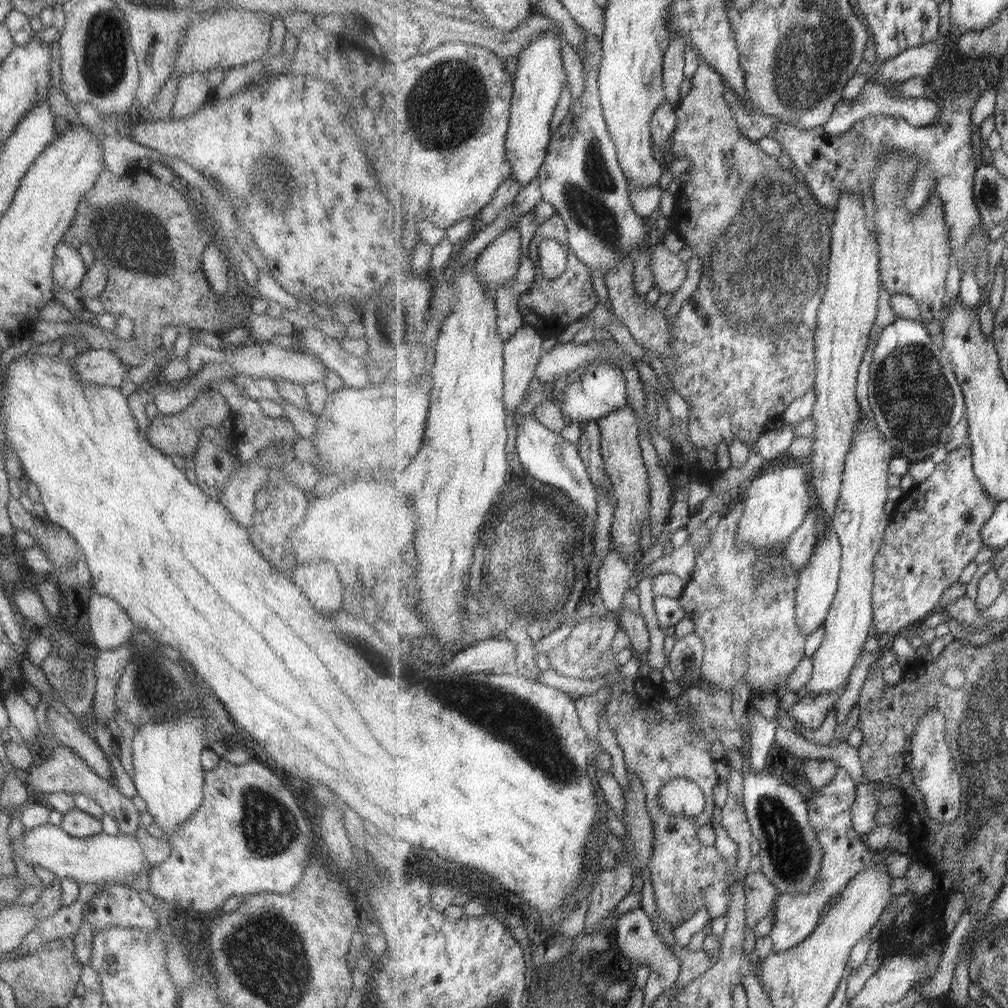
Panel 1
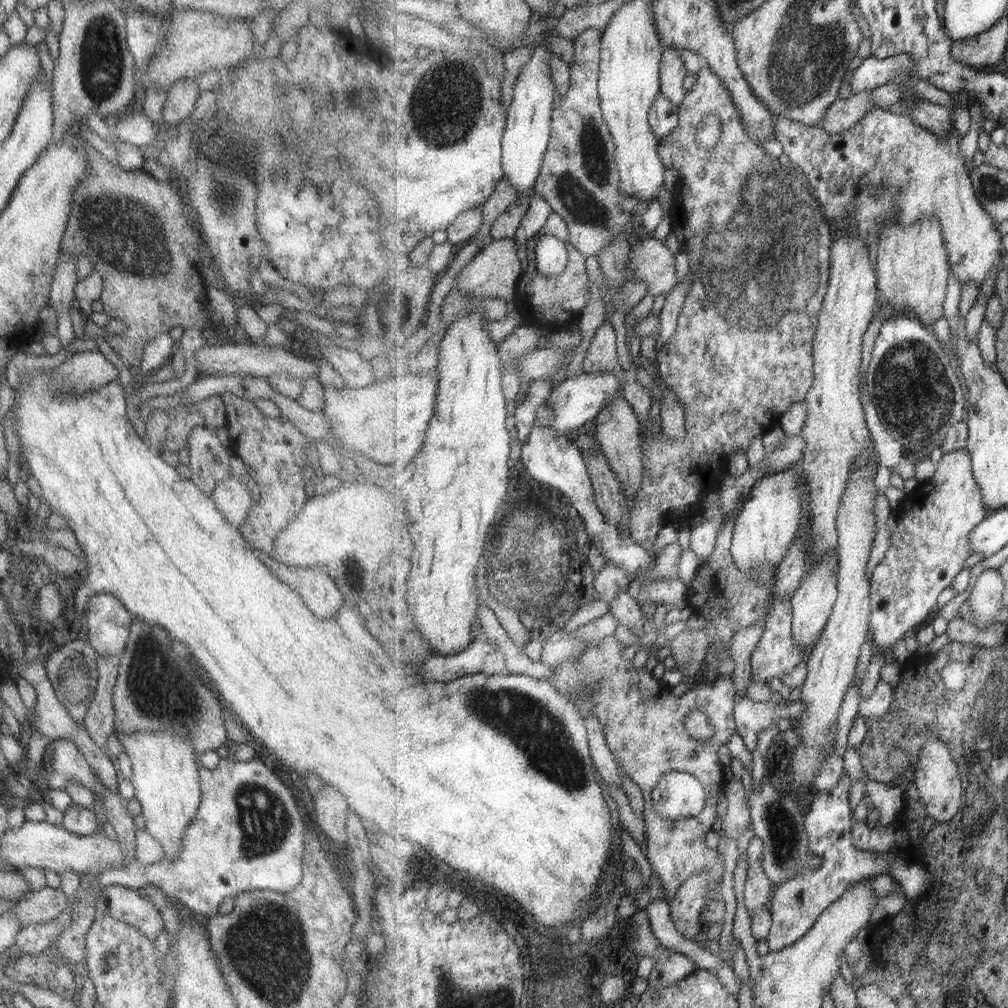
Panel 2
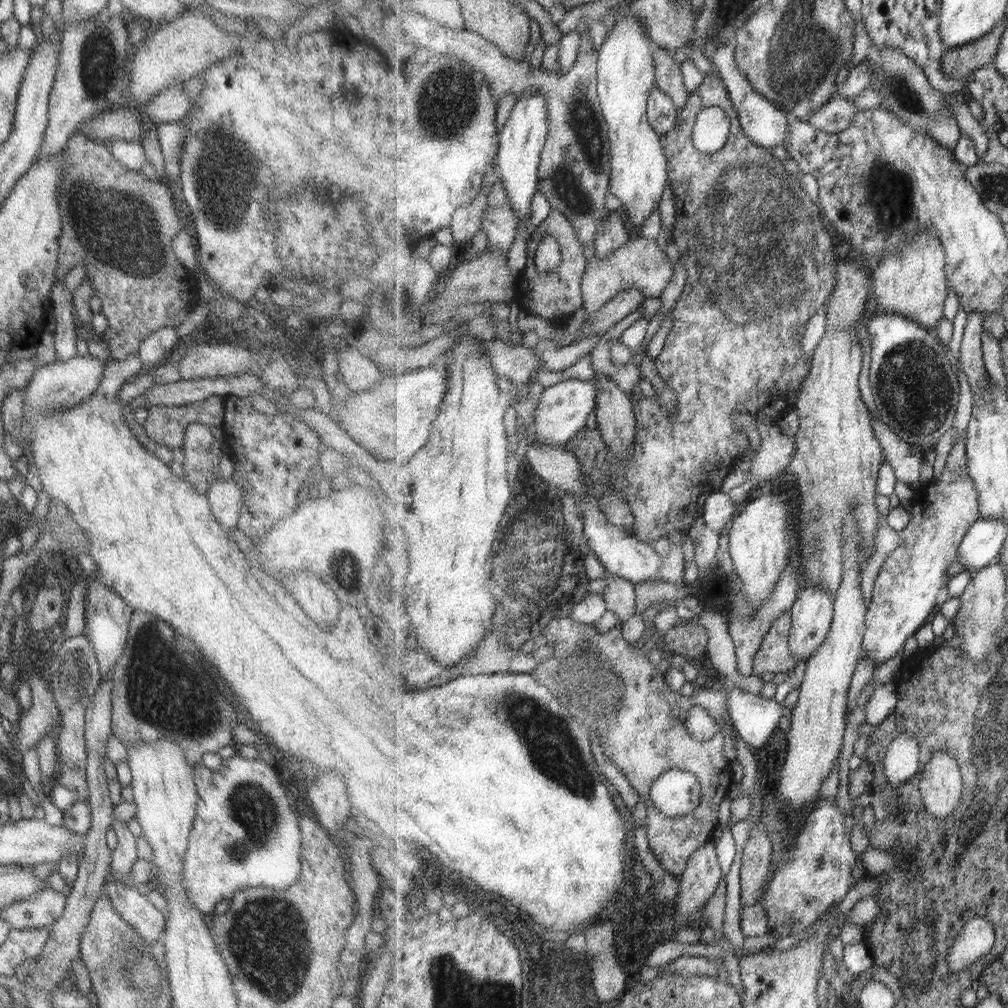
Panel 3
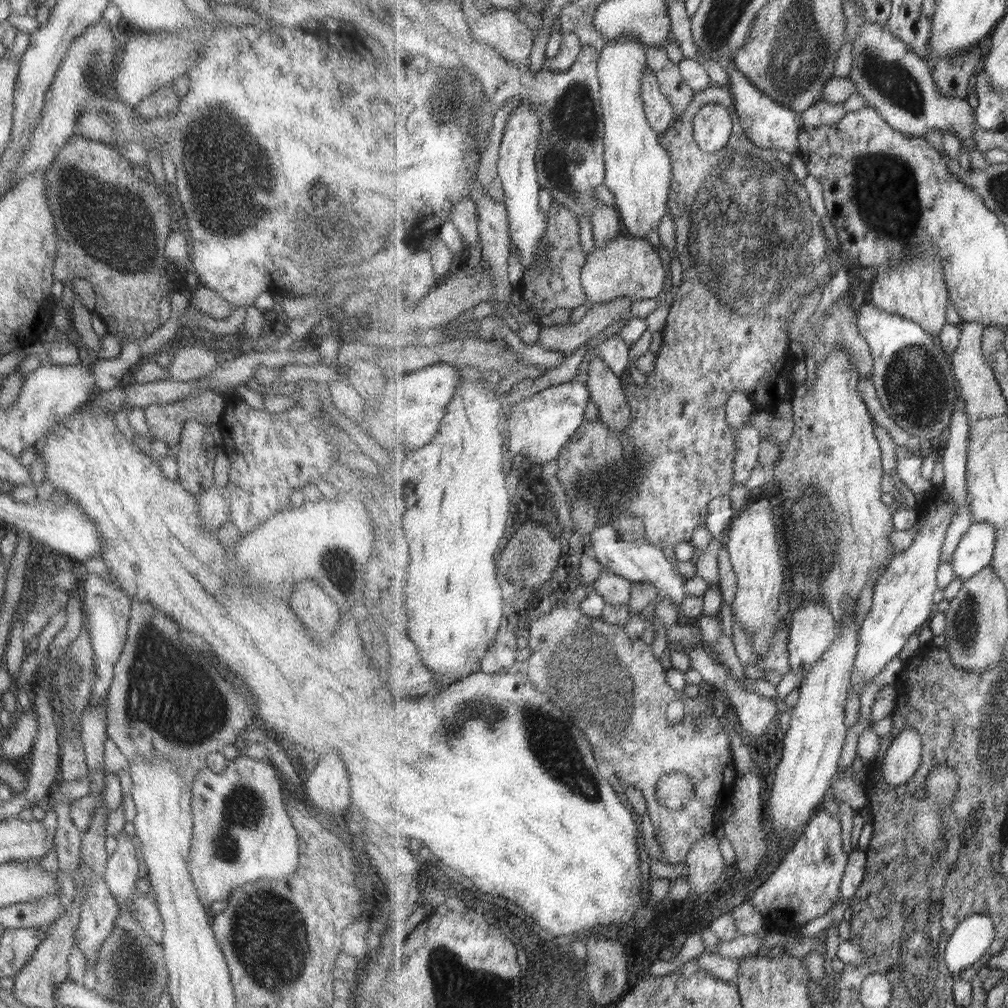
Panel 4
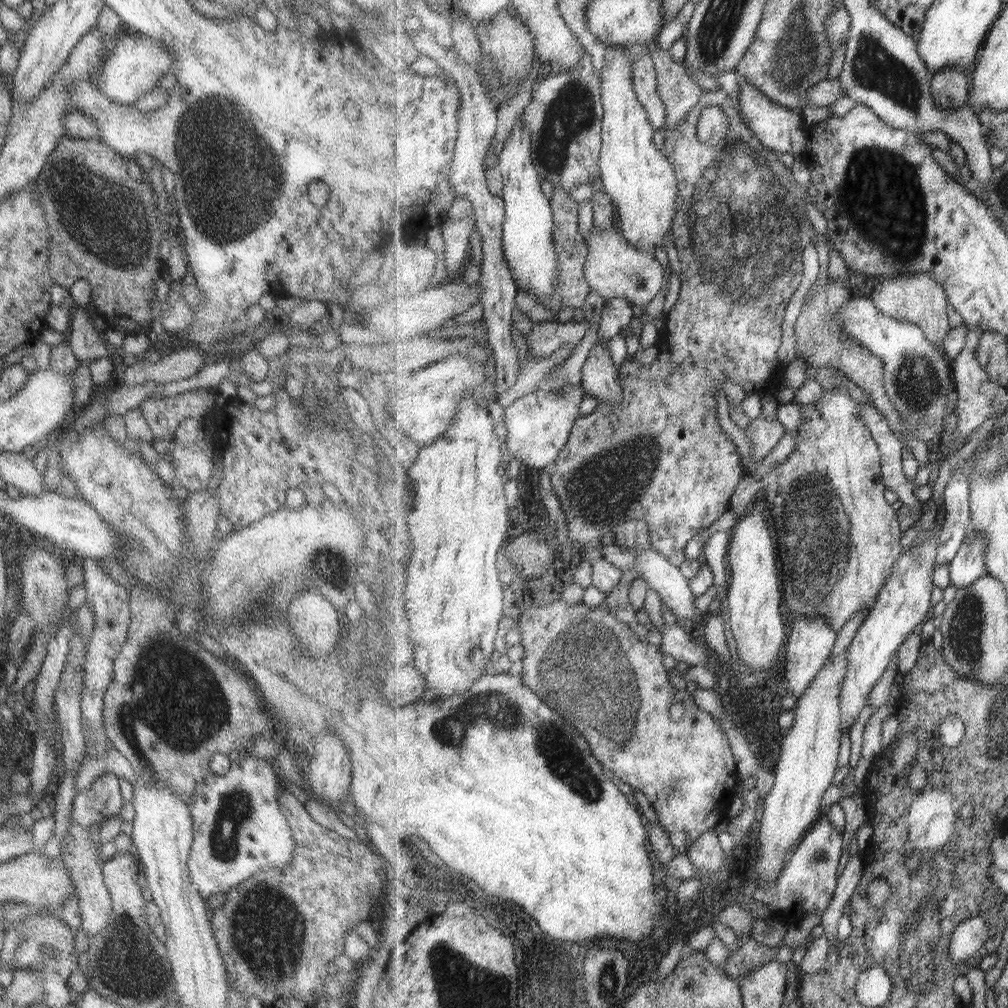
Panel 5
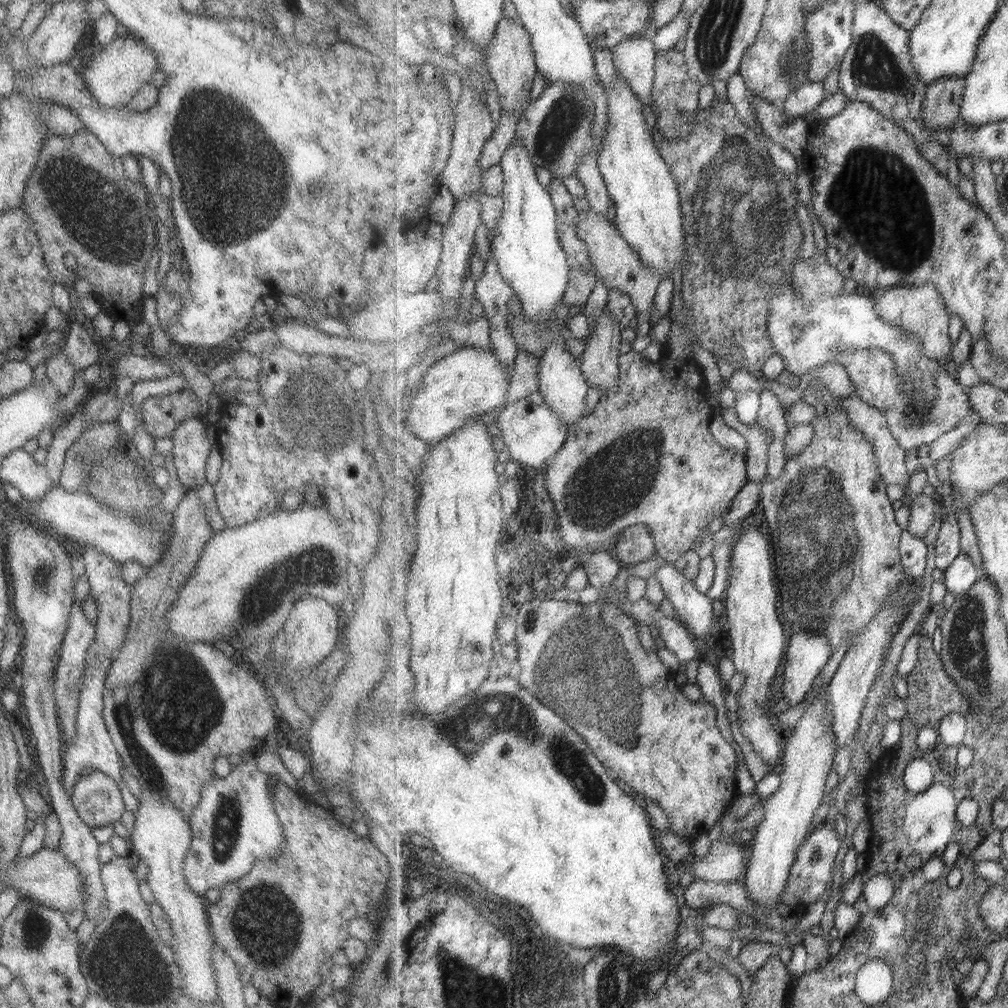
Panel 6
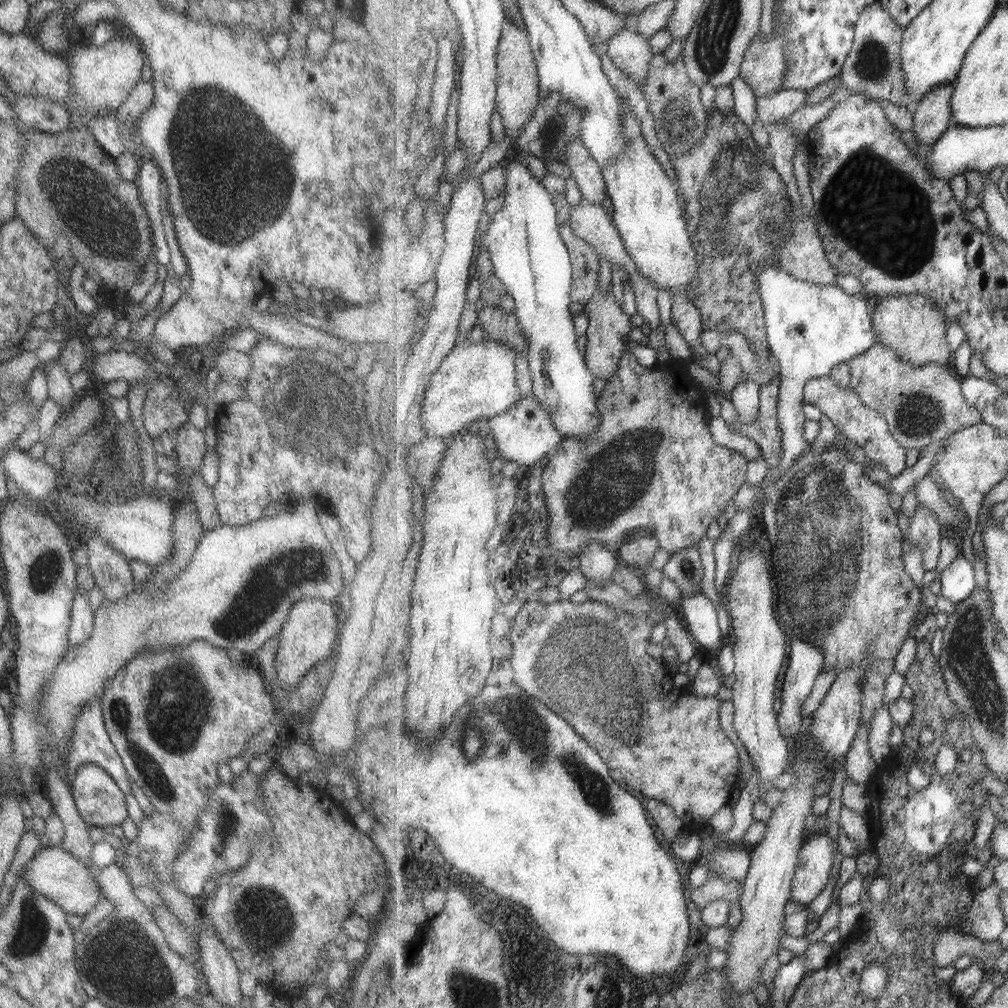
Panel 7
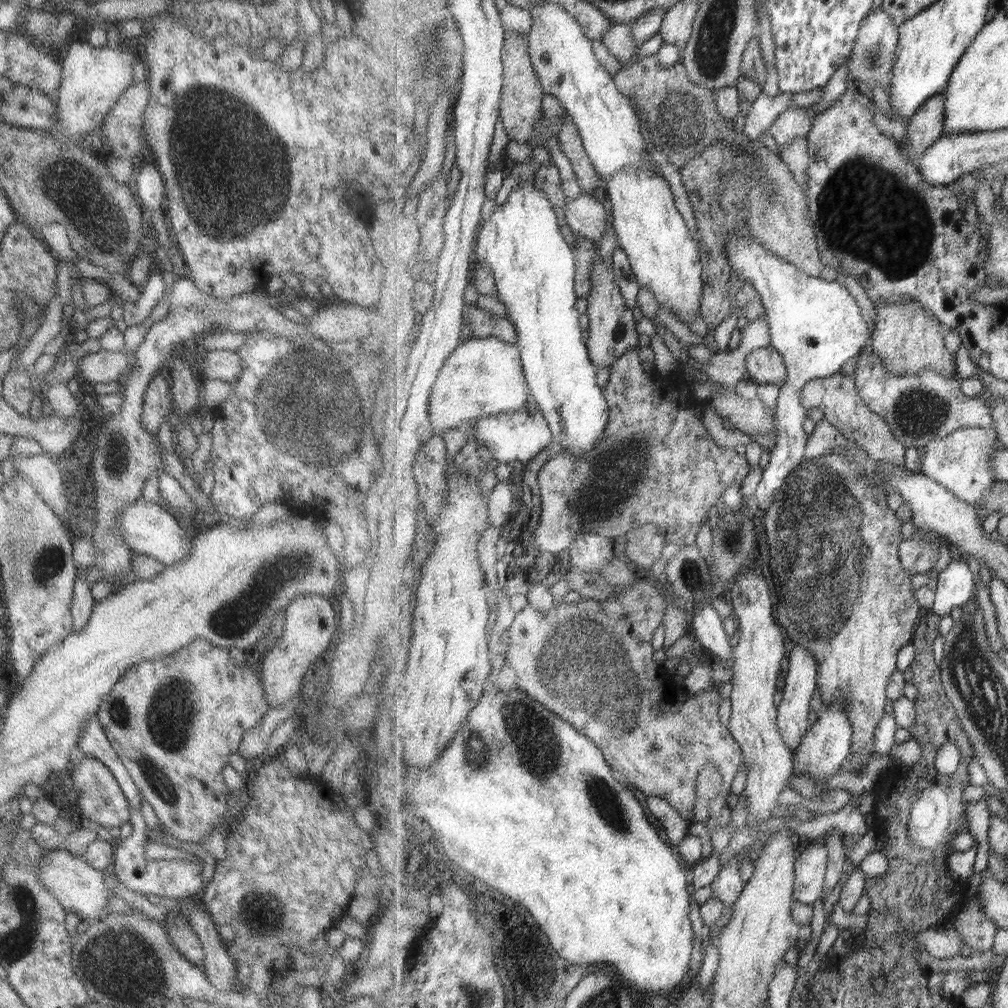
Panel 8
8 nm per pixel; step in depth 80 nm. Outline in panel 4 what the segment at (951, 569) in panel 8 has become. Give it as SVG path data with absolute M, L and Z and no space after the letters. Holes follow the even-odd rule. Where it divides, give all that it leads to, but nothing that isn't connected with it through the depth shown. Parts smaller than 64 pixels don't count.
M985 521L974 522L969 530L960 538L953 553L952 561L955 577L961 577L964 582L978 575L984 568L991 567L994 559L996 542L998 539L997 527Z

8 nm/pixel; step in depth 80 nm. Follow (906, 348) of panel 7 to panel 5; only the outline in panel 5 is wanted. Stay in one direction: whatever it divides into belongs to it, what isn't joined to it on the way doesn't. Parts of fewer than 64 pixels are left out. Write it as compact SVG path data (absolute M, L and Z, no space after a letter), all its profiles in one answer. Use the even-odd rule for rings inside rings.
M931 271L902 274L879 281L874 288L874 294L871 295L871 298L877 305L877 308L880 308L889 316L921 326L929 340L932 340L934 345L944 352L942 347L943 338L947 336L951 328L949 314L947 314L950 300L945 287L934 278L934 274Z

